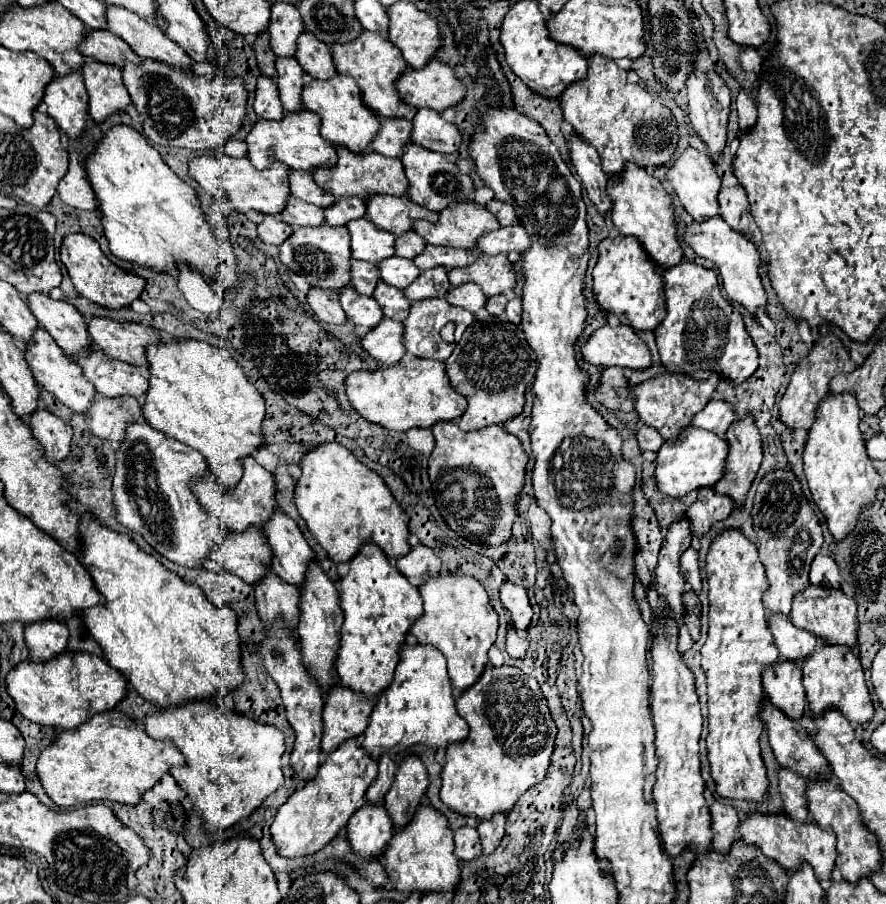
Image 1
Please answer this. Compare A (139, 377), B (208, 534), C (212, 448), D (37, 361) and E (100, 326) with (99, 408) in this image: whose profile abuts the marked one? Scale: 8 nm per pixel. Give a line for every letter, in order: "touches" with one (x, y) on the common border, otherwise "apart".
A: touches (120, 396)
B: touches (126, 430)
C: touches (141, 409)
D: touches (91, 405)
E: apart

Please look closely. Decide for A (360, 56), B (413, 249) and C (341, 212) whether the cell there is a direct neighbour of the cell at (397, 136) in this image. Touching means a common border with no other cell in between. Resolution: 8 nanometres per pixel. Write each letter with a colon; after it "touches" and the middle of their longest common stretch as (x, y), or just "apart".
A: touches (395, 117)
B: apart
C: apart

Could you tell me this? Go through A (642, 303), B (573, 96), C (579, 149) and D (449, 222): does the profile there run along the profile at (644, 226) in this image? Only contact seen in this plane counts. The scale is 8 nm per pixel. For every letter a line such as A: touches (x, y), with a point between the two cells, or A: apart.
A: touches (643, 249)
B: touches (625, 167)
C: touches (609, 196)
D: apart

